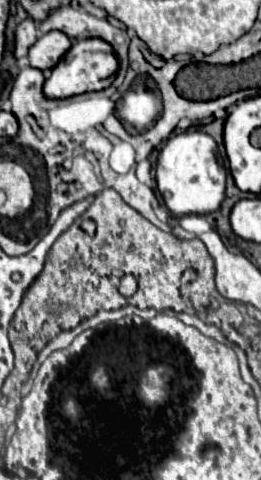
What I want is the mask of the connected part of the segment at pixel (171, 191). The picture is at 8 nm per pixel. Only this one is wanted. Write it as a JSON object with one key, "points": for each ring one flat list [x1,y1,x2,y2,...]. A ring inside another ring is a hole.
{"points":[[187,130,173,134,157,158,157,188,165,200,165,206,175,216,185,214,211,214,219,210,225,198,225,168,217,160,217,142,201,132]]}

